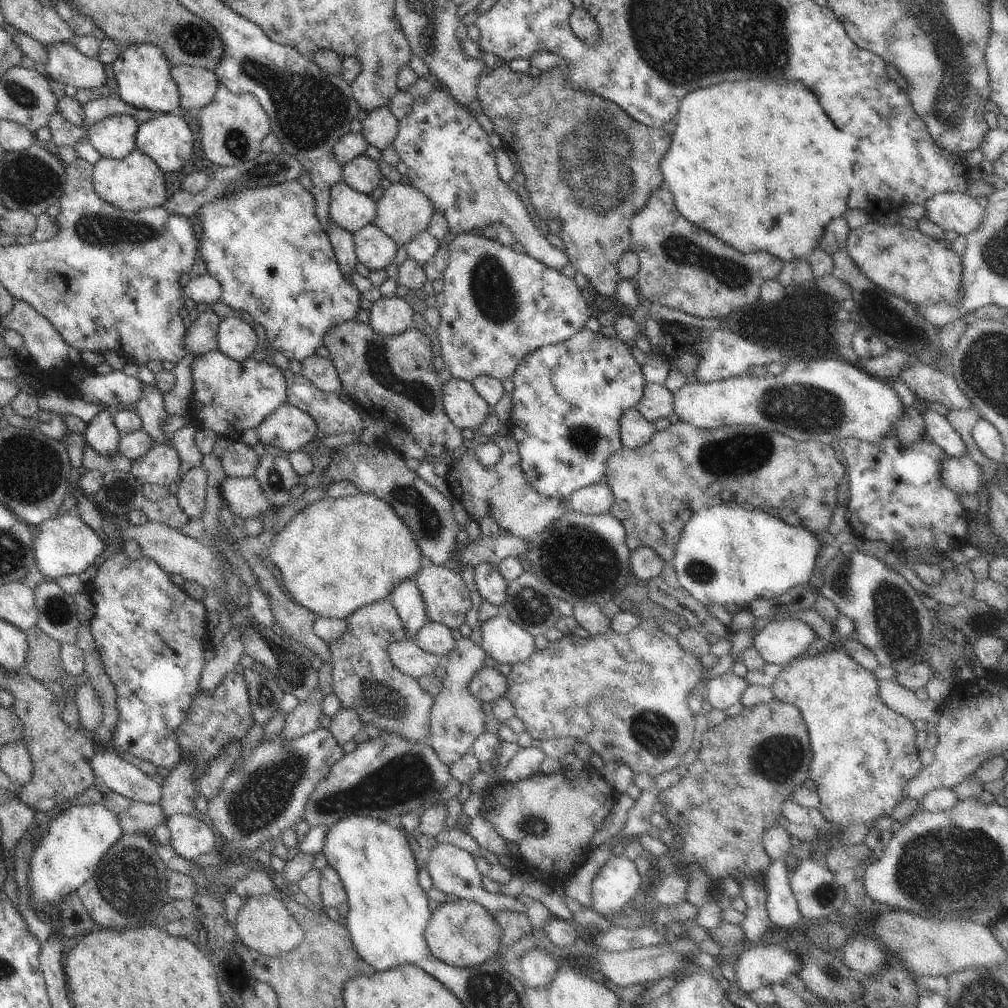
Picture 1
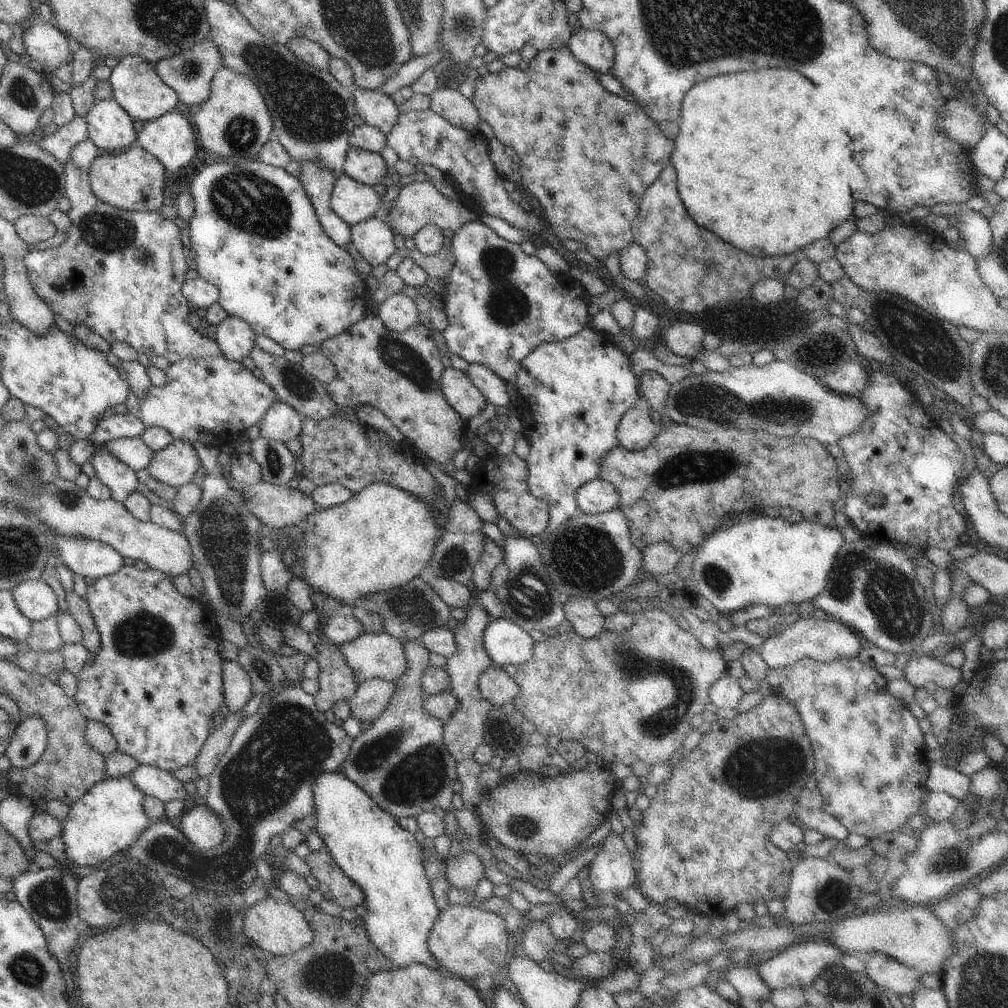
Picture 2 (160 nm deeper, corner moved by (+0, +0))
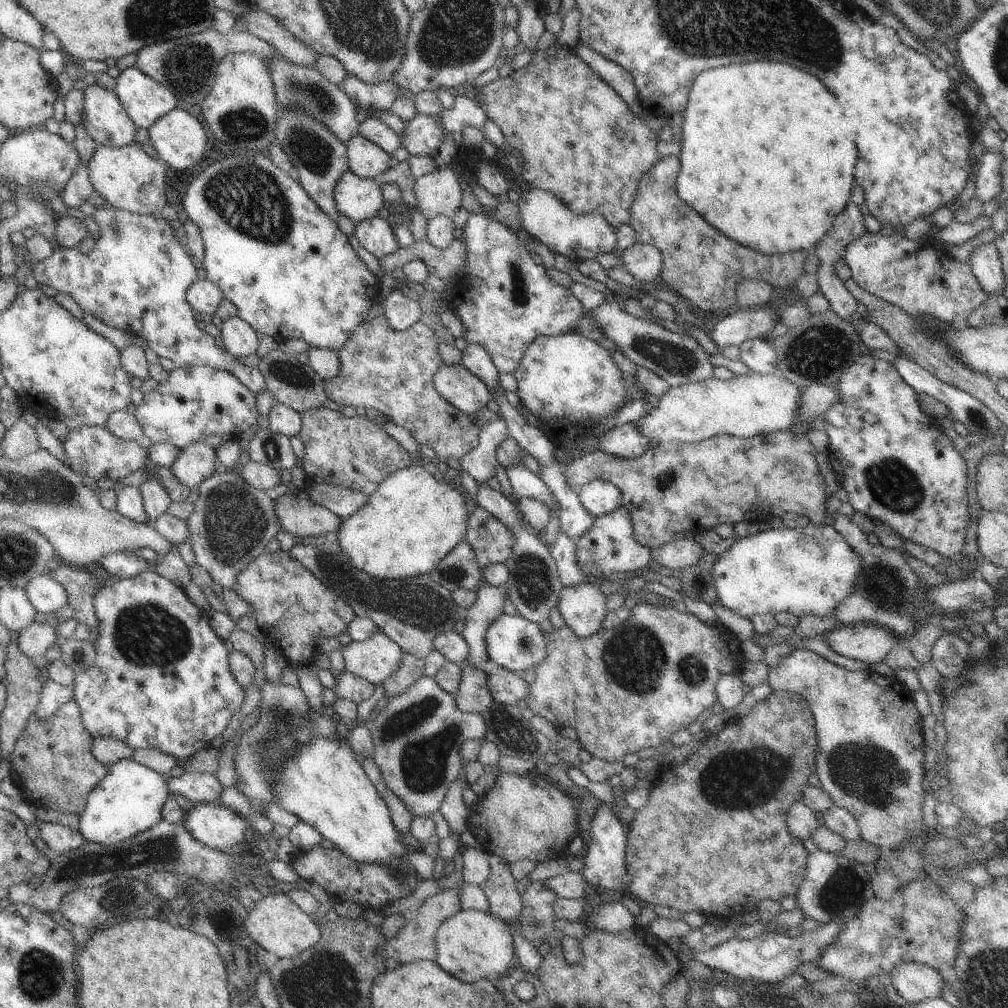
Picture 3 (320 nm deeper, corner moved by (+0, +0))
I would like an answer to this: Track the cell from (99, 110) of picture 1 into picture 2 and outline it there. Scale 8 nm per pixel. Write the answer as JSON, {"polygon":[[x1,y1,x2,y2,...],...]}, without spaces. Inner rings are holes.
{"polygon":[[75,116,68,124,63,127,59,127,54,134,45,135,37,145,45,150,47,153,53,154,54,158,63,166,70,160,72,149,84,139,88,137,87,132,87,116,78,117]]}

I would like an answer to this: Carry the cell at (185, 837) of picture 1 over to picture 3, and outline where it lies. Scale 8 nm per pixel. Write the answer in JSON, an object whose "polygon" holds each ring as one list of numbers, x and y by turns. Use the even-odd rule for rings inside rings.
{"polygon":[[218,802,195,804,182,825,196,840,220,851,228,851,251,833,243,816]]}

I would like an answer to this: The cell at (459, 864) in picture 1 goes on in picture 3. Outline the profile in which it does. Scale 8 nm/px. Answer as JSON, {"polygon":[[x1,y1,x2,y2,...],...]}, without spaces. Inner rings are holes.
{"polygon":[[452,833,450,836,457,842,457,852,462,857,461,873,466,885,483,887,491,875,490,853,484,848,472,848,464,845,461,834]]}

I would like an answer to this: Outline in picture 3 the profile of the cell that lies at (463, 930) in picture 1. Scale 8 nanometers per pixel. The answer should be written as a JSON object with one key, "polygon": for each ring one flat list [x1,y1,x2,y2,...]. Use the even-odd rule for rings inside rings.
{"polygon":[[458,911,447,918,436,933,436,962,454,978,463,983,475,983,478,980,498,980,506,976,515,964,513,934,506,923,482,911]]}

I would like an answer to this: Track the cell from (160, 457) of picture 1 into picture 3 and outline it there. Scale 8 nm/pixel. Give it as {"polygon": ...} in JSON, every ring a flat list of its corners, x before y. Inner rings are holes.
{"polygon":[[200,440,181,449,180,456,170,470,180,482,195,489,218,471,219,465,215,446]]}

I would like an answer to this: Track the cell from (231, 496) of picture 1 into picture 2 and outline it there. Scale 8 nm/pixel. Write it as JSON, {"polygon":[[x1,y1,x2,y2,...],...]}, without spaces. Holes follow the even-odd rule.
{"polygon":[[260,481,244,491,249,511,277,532,281,528,300,526,316,512,314,499,287,485]]}

